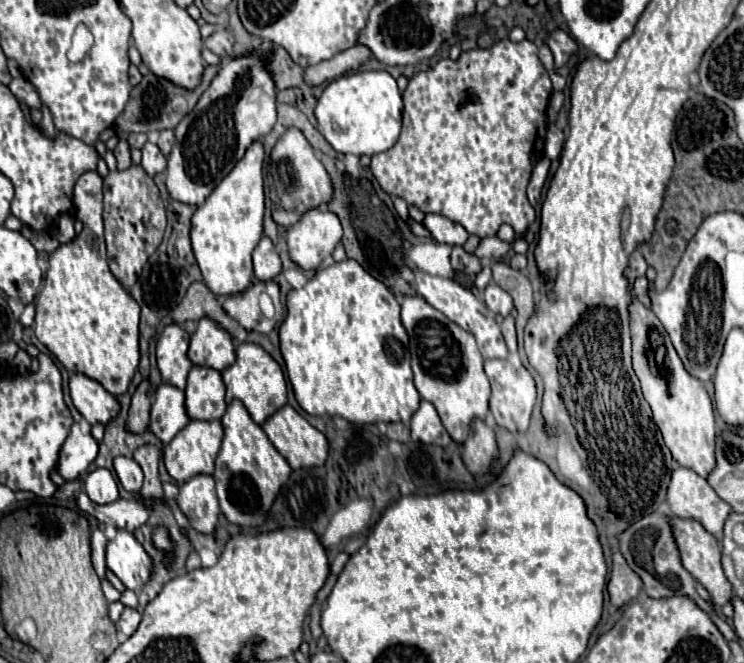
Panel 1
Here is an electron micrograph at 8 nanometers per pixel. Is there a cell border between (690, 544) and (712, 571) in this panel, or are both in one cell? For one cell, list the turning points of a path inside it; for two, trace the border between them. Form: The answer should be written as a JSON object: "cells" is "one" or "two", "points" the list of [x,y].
{"cells":"one","points":[[704,573]]}

